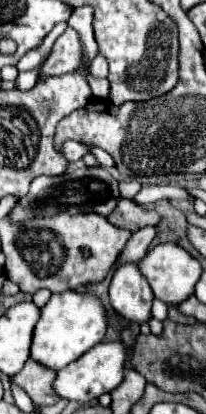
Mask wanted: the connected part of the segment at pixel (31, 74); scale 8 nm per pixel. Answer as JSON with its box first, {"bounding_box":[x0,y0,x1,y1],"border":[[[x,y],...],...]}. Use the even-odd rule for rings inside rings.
{"bounding_box":[16,65,42,89],"border":[[[38,65],[38,67],[32,69],[32,71],[24,71],[24,73],[20,73],[18,79],[16,79],[18,89],[32,89],[32,87],[36,85],[38,77],[40,77],[40,69],[42,69],[42,65]]]}

